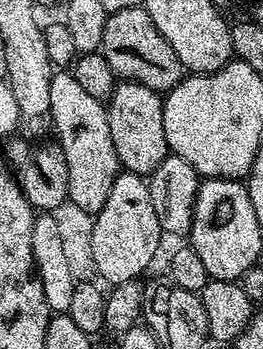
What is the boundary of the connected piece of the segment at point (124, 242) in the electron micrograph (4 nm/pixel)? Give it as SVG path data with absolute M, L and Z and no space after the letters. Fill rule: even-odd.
M122 170L115 177L115 185L111 185L111 193L107 193L103 209L92 218L93 228L87 245L94 269L109 285L141 279L152 265L163 240L159 217L155 217L155 208L151 206L148 182L140 175Z

